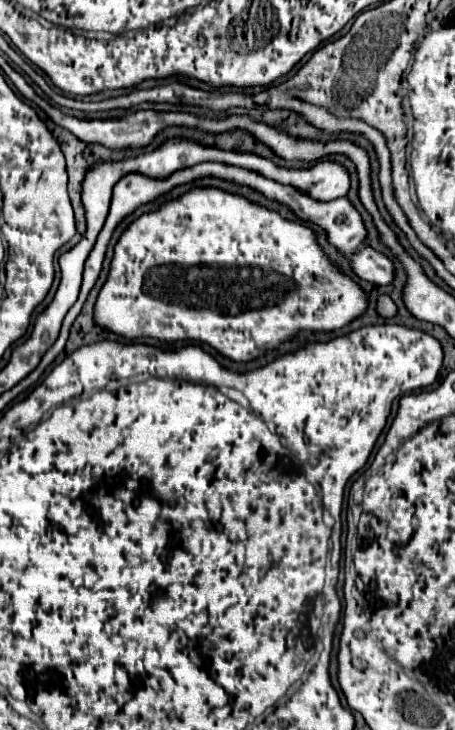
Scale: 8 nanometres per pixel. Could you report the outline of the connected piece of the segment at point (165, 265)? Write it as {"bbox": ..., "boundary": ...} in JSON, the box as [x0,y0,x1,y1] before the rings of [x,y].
{"bbox":[94,186,370,362],"boundary":[[[204,186],[204,188],[192,188],[178,198],[164,202],[154,212],[142,214],[136,222],[132,222],[122,232],[122,236],[120,236],[116,248],[114,248],[114,258],[112,258],[112,264],[110,264],[108,278],[106,278],[106,282],[104,282],[104,286],[98,294],[96,306],[94,306],[94,322],[100,328],[114,332],[114,334],[118,334],[126,340],[154,338],[154,340],[168,342],[168,344],[180,342],[180,340],[204,342],[204,344],[212,346],[220,356],[224,356],[232,362],[252,362],[260,356],[266,356],[270,350],[278,350],[280,344],[292,342],[300,332],[308,332],[308,334],[336,332],[336,330],[344,328],[346,324],[350,324],[352,320],[356,320],[358,316],[362,316],[366,312],[368,304],[370,304],[368,294],[350,276],[342,274],[342,270],[336,266],[336,262],[320,248],[316,234],[307,226],[284,218],[278,210],[254,204],[246,196],[230,194],[230,192],[226,192],[222,188],[214,188],[214,186]]]}

